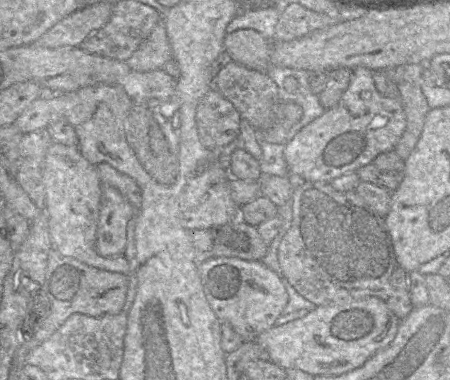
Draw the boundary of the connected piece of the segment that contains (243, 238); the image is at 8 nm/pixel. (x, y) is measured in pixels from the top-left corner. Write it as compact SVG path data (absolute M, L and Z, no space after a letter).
M239 218L214 230L213 257L232 257L261 261L269 244L260 236L257 227Z

